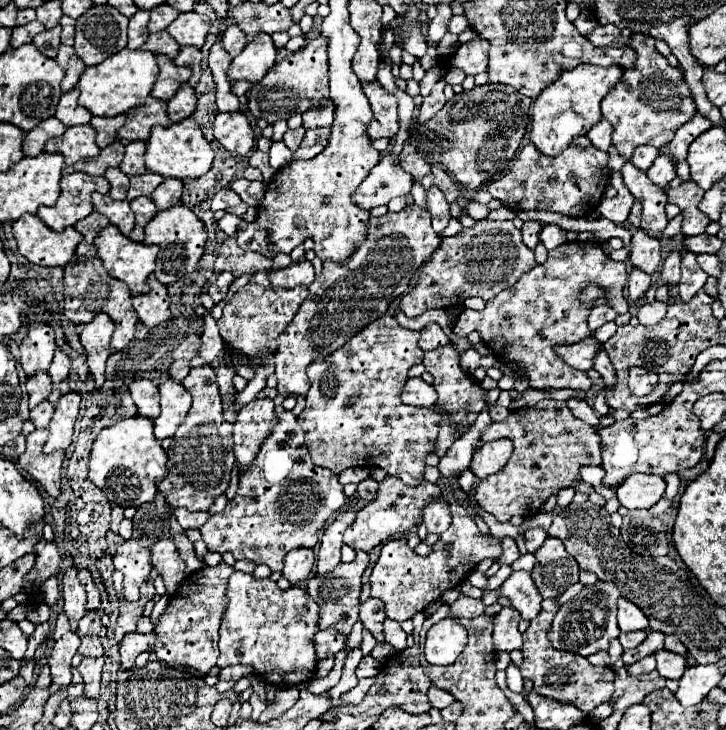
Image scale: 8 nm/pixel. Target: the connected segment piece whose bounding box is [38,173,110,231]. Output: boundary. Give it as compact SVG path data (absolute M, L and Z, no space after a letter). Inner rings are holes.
M72 173L62 177L62 193L52 207L40 207L40 219L54 231L64 231L76 221L92 213L92 191L108 193L110 185L104 177L90 177L86 173Z

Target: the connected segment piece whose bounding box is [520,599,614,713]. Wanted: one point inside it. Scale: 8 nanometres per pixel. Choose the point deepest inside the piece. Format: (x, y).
(560, 675)

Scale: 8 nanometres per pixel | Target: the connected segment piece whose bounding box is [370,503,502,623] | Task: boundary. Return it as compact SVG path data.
M450 503L450 511L452 511L452 525L440 535L430 555L426 557L416 555L408 547L404 537L392 539L382 547L382 553L370 575L370 585L372 585L372 597L384 601L388 619L394 619L398 623L412 619L416 613L424 611L428 603L438 601L444 591L460 587L462 581L470 575L470 571L476 569L476 565L482 559L500 559L502 555L500 539L492 537L490 533L482 535L472 515L466 511L466 507Z

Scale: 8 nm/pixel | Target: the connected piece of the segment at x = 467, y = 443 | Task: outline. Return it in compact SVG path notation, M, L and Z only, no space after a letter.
M488 411L480 413L476 423L472 425L472 429L462 435L454 447L450 447L450 455L444 455L438 469L440 469L440 475L442 477L458 477L462 471L468 469L470 465L470 459L478 447L478 441L480 441L480 433L486 429L486 425L490 425L490 415Z

